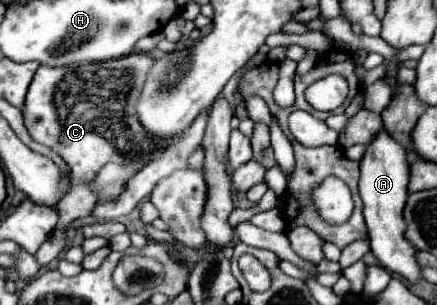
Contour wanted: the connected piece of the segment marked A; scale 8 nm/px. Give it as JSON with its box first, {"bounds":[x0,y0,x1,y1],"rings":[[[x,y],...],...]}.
{"bounds":[360,128,420,282],"rings":[[[382,128],[366,146],[366,152],[360,160],[360,198],[364,202],[364,220],[368,226],[370,248],[378,262],[410,282],[420,280],[420,266],[414,258],[414,246],[404,238],[404,218],[402,210],[408,198],[408,154],[404,146],[400,146],[386,128]]]}

